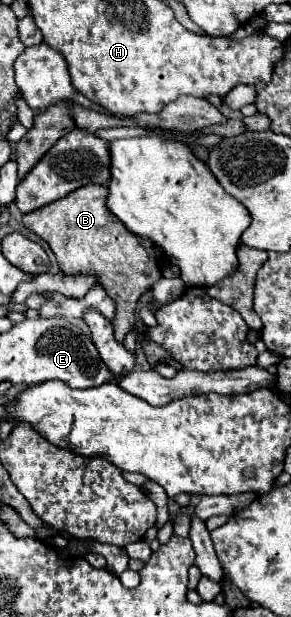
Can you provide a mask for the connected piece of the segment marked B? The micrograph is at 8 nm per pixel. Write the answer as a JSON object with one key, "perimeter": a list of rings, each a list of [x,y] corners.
{"perimeter":[[[88,184],[48,206],[24,214],[22,222],[28,230],[48,242],[64,274],[98,276],[98,282],[104,284],[108,296],[116,300],[116,320],[112,324],[114,338],[122,342],[136,320],[134,310],[138,298],[150,290],[150,286],[160,280],[162,274],[156,264],[154,244],[148,238],[132,234],[116,216],[112,216],[112,212],[106,208],[106,196],[106,186]]]}

